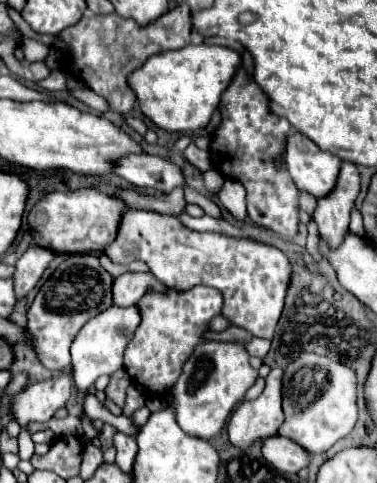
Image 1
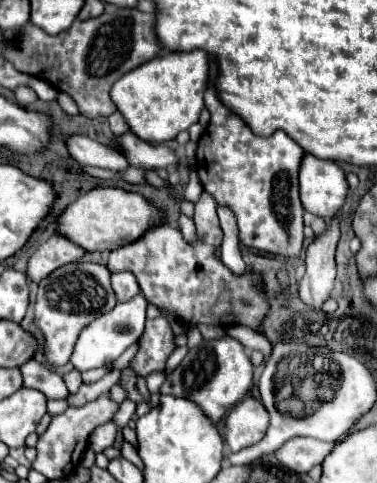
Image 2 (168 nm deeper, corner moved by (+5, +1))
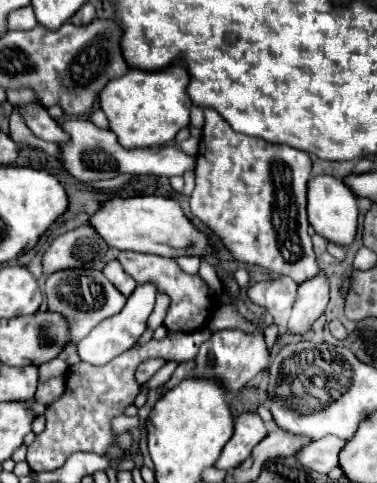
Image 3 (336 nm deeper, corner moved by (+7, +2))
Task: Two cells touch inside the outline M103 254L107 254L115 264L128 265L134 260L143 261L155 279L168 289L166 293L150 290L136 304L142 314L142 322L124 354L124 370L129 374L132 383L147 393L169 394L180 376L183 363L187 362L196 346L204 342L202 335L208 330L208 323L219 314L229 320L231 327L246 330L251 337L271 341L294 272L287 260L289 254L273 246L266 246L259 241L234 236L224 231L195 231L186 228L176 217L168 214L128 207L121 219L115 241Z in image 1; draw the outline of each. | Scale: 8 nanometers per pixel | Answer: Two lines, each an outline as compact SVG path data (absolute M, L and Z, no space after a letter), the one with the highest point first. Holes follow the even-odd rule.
M128 207L115 241L103 254L115 264L143 261L156 280L167 289L180 293L200 285L216 288L224 301L220 314L229 320L231 327L246 330L251 337L270 341L279 323L294 272L287 260L289 254L273 246L224 231L195 231L168 214Z
M195 286L182 293L168 289L166 293L148 291L136 306L142 314L142 322L124 354L124 370L132 383L147 393L169 394L180 376L183 363L187 362L196 346L204 342L203 334L208 323L220 314L223 296L216 288Z

